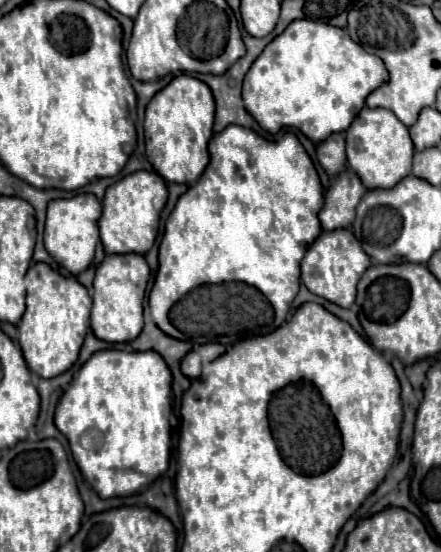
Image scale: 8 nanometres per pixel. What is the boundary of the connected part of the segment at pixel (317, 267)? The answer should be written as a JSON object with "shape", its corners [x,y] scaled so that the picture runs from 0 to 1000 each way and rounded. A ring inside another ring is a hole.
{"shape":[[[766,413],[753,420],[730,420],[717,438],[694,453],[680,489],[685,489],[685,511],[689,518],[717,533],[730,536],[776,558],[794,558],[807,543],[807,514],[816,500],[830,493],[839,482],[834,460],[812,446],[812,435],[789,413]]]}

